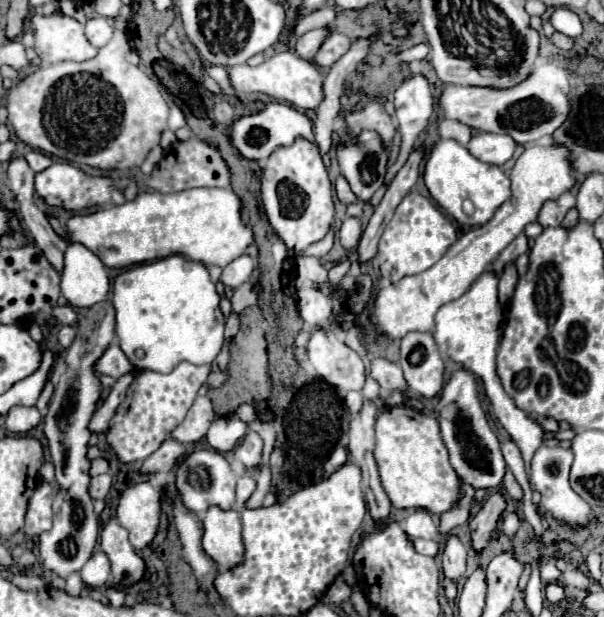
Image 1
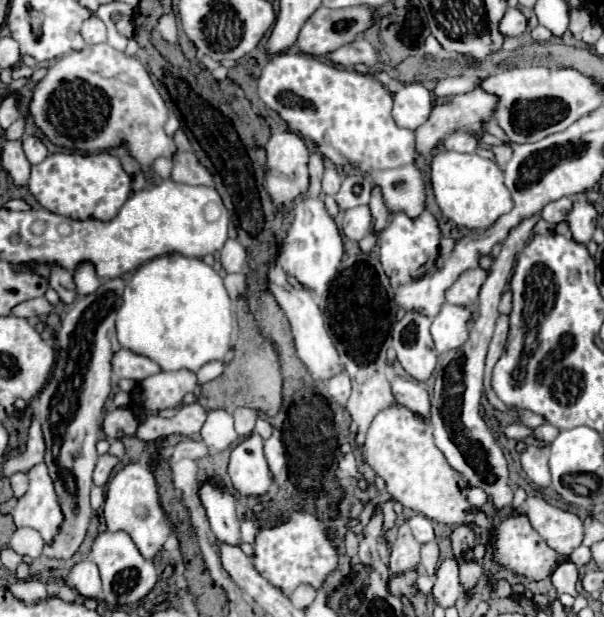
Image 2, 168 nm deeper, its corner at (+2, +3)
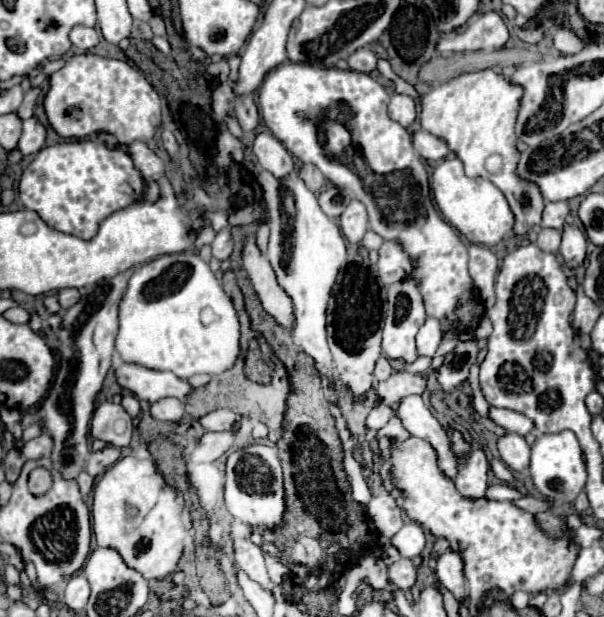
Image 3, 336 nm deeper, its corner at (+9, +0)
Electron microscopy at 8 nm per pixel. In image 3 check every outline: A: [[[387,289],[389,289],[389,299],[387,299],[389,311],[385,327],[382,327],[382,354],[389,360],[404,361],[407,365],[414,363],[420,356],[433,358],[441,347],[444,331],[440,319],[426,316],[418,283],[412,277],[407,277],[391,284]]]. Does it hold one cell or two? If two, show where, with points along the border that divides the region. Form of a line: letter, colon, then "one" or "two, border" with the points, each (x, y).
A: two, border (426, 316), (415, 335), (416, 351), (420, 355)

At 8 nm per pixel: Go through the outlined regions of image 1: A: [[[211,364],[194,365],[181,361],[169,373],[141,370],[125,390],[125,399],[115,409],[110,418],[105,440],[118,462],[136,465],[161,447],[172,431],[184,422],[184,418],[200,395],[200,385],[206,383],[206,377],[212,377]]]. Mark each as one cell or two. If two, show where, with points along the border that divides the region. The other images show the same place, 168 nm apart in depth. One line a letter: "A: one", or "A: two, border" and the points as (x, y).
A: one

